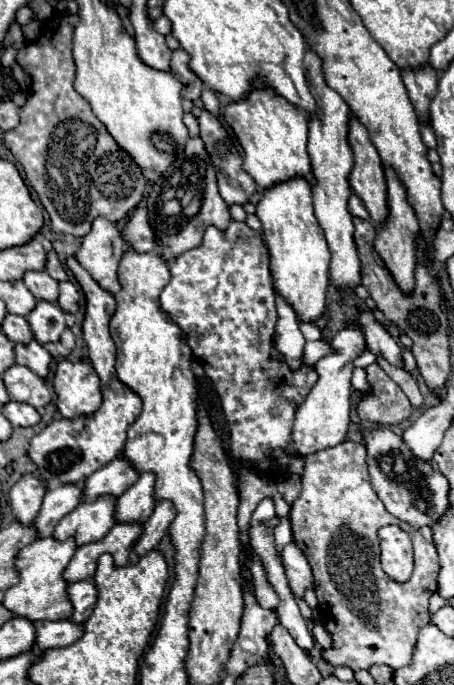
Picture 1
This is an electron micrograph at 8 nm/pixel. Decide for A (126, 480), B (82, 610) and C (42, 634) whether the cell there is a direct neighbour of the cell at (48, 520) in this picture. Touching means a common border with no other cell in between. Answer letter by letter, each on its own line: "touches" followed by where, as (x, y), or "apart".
A: touches (82, 493)
B: apart
C: apart

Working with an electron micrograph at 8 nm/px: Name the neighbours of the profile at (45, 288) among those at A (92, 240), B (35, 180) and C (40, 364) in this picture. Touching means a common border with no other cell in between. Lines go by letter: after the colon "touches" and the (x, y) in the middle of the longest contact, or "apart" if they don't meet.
A: apart
B: apart
C: apart

